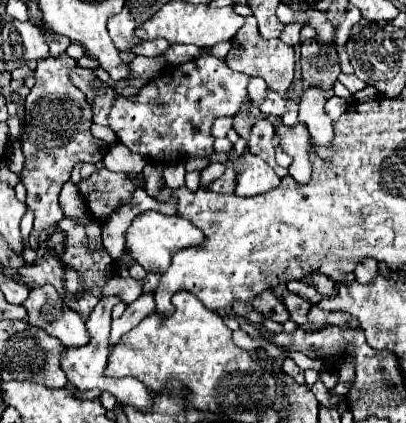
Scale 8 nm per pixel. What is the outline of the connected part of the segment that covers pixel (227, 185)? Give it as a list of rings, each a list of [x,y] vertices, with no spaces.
[[[228,166],[226,172],[222,174],[222,178],[214,180],[214,182],[208,186],[208,190],[212,190],[212,192],[222,192],[222,194],[232,194],[232,192],[234,192],[234,182],[236,182],[236,172],[232,172],[232,168]]]

